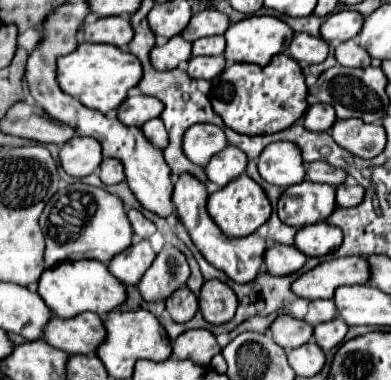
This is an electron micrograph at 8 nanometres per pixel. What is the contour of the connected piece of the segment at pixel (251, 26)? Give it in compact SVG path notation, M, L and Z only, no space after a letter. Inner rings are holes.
M250 16L226 30L228 64L248 62L266 66L272 56L284 52L294 36L288 24L274 16Z

